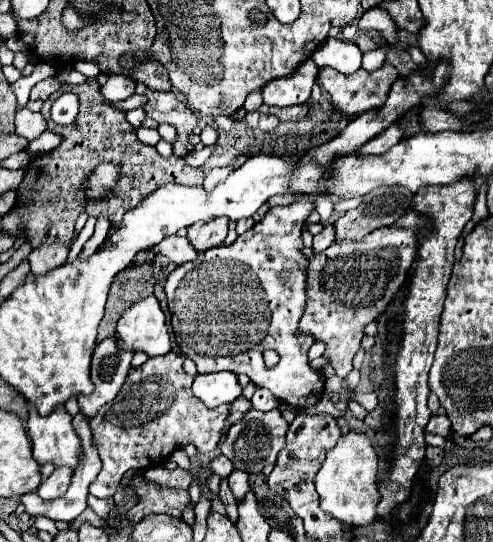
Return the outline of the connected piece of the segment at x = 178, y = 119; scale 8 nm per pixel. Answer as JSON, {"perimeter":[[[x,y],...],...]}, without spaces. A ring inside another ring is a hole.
{"perimeter":[[[145,91],[145,97],[149,99],[149,103],[143,107],[147,111],[147,115],[155,121],[161,123],[171,123],[177,129],[177,141],[173,143],[173,151],[181,157],[185,157],[187,153],[193,151],[193,145],[187,141],[187,137],[193,133],[193,129],[197,127],[197,117],[195,113],[185,107],[175,93],[159,93],[159,91]]]}

